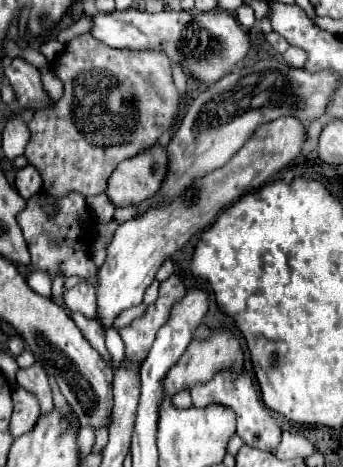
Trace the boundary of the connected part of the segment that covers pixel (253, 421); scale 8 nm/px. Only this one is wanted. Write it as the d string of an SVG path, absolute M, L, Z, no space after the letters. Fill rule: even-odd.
M219 373L219 375L215 375L213 381L191 387L189 393L191 393L191 399L193 399L195 407L205 407L205 405L211 405L211 403L221 403L221 405L231 407L235 411L235 415L237 415L237 435L249 447L257 447L257 449L263 449L263 451L273 451L275 445L279 443L281 429L273 423L275 419L271 417L269 409L261 401L261 397L259 397L259 393L257 393L257 389L255 389L249 375L243 373L241 377L231 379L229 373Z

